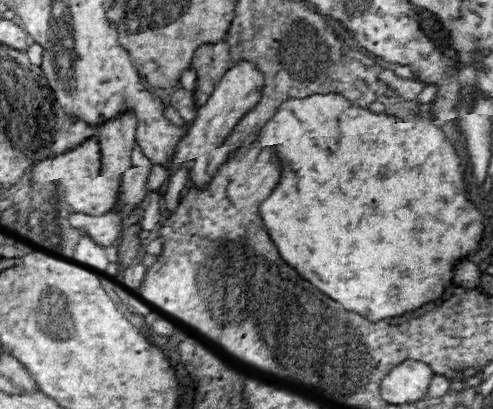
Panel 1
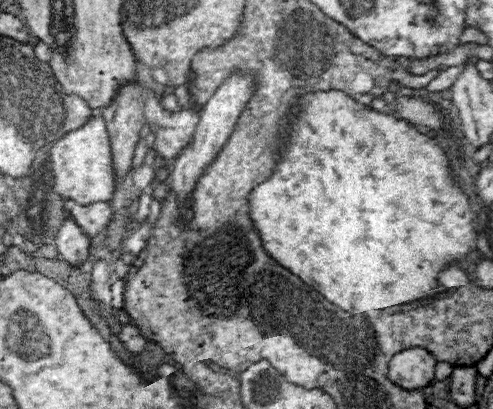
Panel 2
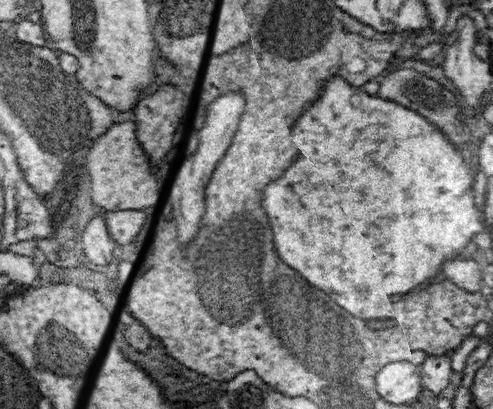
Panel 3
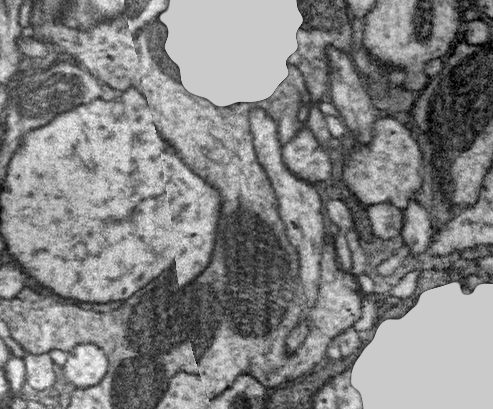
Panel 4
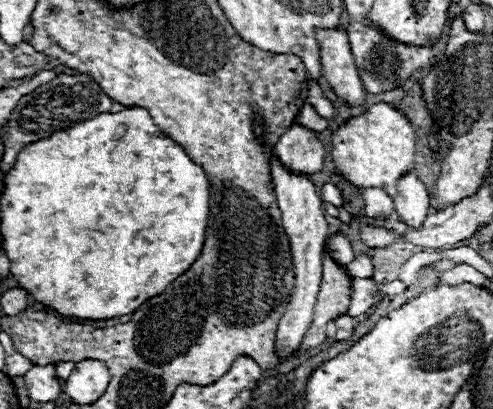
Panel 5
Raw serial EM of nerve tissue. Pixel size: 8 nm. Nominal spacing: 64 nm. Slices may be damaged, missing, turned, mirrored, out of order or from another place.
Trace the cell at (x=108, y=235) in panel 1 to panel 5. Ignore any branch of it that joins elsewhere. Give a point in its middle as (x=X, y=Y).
(x=376, y=204)

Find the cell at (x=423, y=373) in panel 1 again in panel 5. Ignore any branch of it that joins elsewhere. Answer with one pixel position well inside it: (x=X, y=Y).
(x=88, y=381)

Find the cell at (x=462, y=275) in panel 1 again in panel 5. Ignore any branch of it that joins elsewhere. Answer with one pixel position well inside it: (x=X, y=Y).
(x=12, y=301)

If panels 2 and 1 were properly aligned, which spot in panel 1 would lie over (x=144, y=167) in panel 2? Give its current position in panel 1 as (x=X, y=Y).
(x=159, y=177)

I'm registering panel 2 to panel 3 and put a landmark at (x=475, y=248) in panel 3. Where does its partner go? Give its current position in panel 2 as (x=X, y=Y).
(x=476, y=265)

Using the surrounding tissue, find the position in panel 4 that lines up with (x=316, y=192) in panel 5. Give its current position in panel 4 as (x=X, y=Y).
(x=320, y=205)

